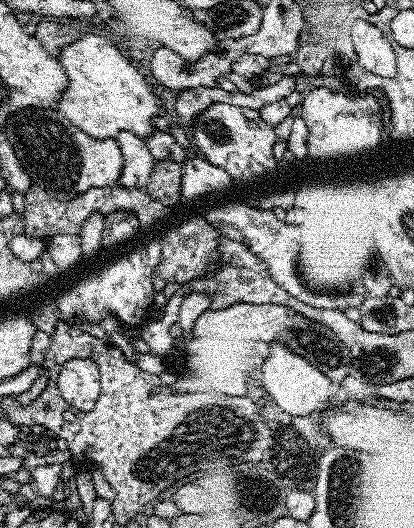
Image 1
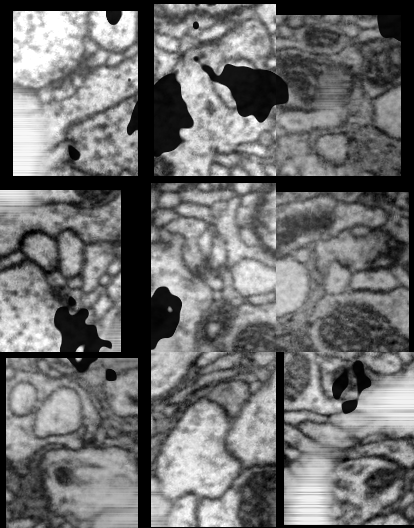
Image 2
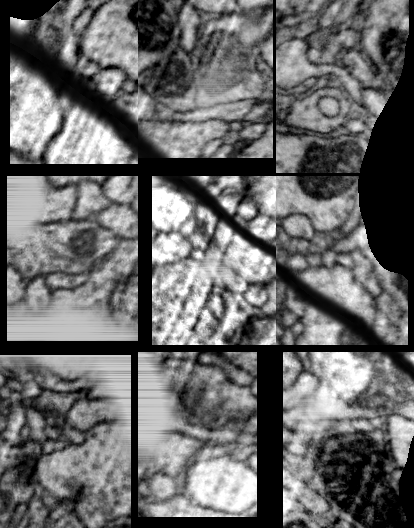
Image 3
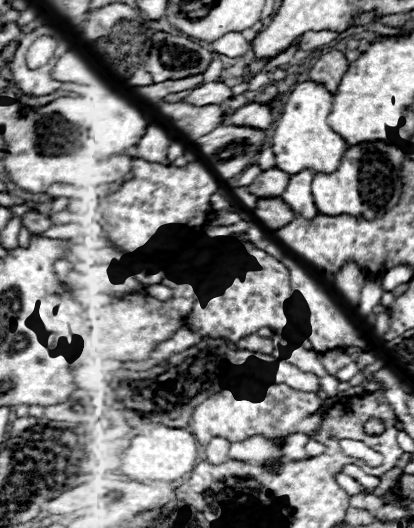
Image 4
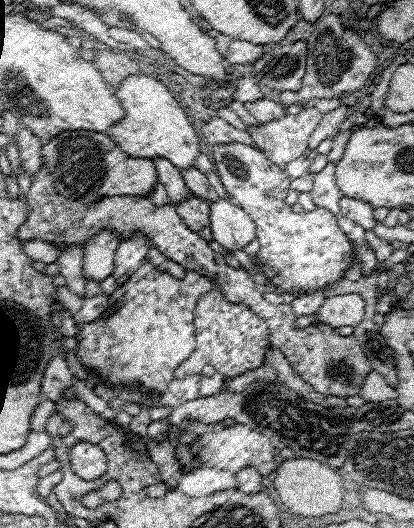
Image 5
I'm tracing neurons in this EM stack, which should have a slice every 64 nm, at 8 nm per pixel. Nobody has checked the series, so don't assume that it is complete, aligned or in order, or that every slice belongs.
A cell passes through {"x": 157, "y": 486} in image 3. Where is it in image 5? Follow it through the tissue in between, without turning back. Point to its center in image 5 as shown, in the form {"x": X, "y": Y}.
{"x": 248, "y": 481}

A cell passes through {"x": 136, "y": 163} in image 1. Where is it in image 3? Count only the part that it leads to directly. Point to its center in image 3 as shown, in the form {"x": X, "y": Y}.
{"x": 90, "y": 201}

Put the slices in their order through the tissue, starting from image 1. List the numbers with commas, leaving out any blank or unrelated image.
1, 2, 5, 4, 3

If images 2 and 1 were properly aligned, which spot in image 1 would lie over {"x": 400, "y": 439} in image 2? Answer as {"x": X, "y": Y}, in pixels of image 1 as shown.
{"x": 187, "y": 82}

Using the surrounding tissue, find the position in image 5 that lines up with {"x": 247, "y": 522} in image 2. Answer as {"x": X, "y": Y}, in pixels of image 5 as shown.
{"x": 97, "y": 176}

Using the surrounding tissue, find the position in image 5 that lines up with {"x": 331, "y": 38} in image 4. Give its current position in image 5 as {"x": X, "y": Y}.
{"x": 113, "y": 40}

